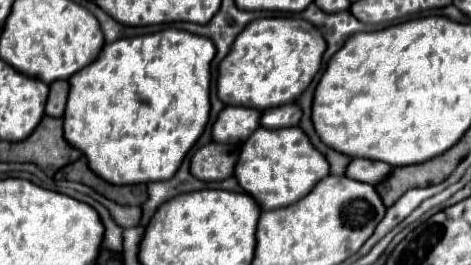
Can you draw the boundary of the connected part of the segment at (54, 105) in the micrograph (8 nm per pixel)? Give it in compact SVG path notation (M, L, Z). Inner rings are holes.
M59 80L59 82L53 82L49 88L51 88L51 90L49 90L45 114L47 114L47 116L53 116L53 118L61 118L63 112L65 112L65 104L67 104L69 82Z

